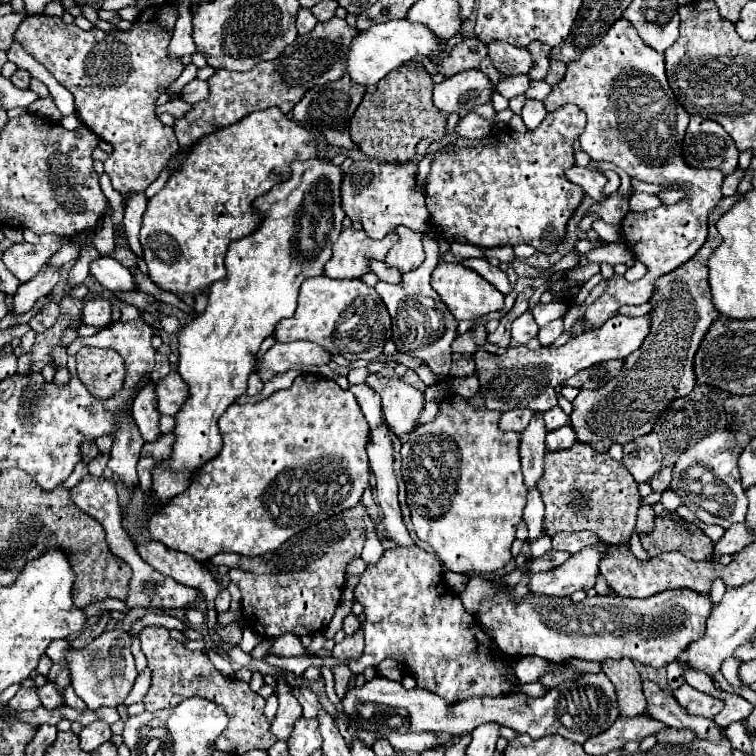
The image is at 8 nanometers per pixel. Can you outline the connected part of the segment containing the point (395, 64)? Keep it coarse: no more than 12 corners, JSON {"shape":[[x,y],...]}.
{"shape":[[406,19],[352,39],[346,73],[376,85],[414,57],[434,57],[440,39]]}

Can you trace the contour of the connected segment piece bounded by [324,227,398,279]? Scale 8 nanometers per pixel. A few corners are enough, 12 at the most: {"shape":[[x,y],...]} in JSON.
{"shape":[[344,229],[332,245],[324,275],[358,279],[368,261],[382,261],[396,231],[370,239],[364,229]]}

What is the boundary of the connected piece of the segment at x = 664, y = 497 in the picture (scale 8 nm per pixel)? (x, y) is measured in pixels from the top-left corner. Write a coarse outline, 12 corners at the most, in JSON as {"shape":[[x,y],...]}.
{"shape":[[670,489],[660,495],[664,509],[674,511],[682,505],[680,497]]}

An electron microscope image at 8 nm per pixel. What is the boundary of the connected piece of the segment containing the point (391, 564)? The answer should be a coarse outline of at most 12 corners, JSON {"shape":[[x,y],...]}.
{"shape":[[418,545],[358,575],[354,675],[402,661],[448,705],[508,695],[502,653]]}

